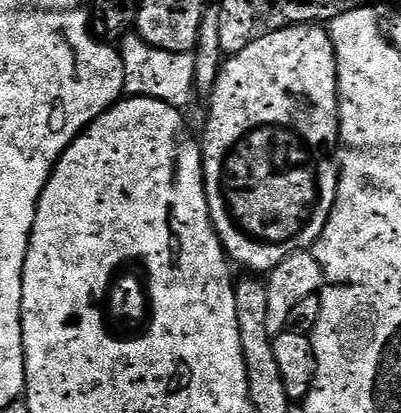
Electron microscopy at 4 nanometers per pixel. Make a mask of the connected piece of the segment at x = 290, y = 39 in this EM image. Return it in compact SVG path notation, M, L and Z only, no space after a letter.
M319 24L315 25L290 25L287 29L273 28L272 33L257 36L255 41L250 43L250 47L246 47L246 51L238 51L238 55L228 57L225 60L216 86L212 89L210 100L212 106L208 109L208 126L204 129L204 137L202 136L202 156L204 158L204 190L206 191L206 199L208 200L208 210L210 211L210 219L212 225L216 229L216 234L220 237L220 242L224 245L224 252L228 254L233 262L236 261L252 275L267 275L271 273L274 267L278 267L278 263L282 263L282 259L286 259L286 255L294 255L295 253L302 253L311 250L316 244L316 240L322 235L322 231L326 227L326 223L330 219L330 211L336 202L336 192L340 186L340 163L338 160L338 150L341 148L340 143L340 84L338 83L338 75L336 74L336 52L334 51L334 43L332 42L332 33L327 28L321 27Z

